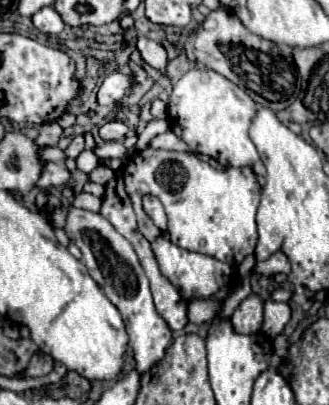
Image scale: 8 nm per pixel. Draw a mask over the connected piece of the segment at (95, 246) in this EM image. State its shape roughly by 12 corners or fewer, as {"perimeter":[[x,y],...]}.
{"perimeter":[[70,208],[64,230],[122,314],[138,374],[164,358],[132,244],[102,214]]}

